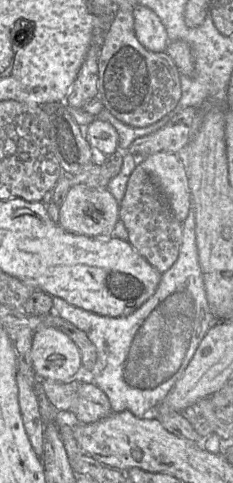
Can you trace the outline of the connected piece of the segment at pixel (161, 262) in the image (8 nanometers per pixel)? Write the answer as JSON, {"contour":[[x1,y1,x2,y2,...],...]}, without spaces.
{"contour":[[138,164,129,177,126,191,119,203,119,220,128,232,127,241,160,274,169,270,176,261,182,243,182,223,175,217,164,194,157,187,150,175]]}

